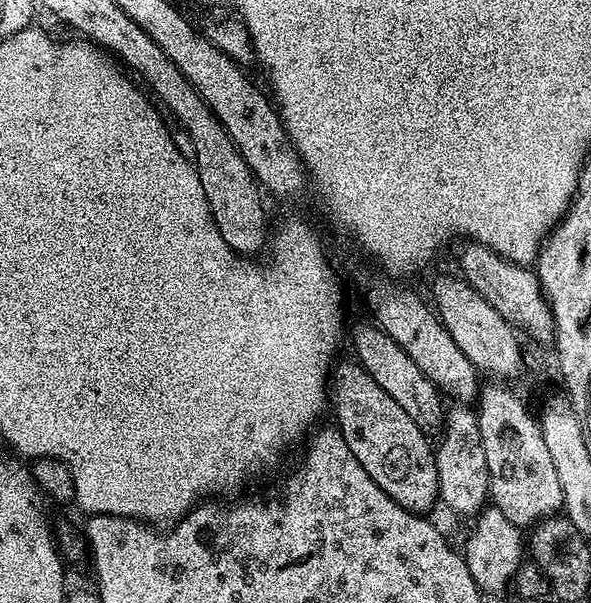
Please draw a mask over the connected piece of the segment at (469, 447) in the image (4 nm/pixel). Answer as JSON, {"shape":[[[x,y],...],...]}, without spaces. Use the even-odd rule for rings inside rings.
{"shape":[[[462,403],[455,404],[453,407],[454,410],[450,409],[445,414],[444,428],[440,433],[442,442],[437,442],[434,451],[436,471],[439,473],[438,496],[444,503],[446,500],[446,505],[452,512],[459,513],[460,516],[470,519],[487,508],[490,501],[490,472],[488,471],[488,459],[484,459],[484,447],[482,446],[477,412]]]}

